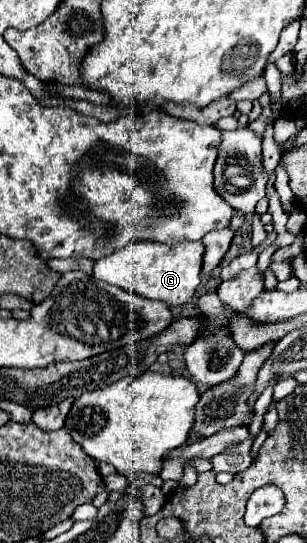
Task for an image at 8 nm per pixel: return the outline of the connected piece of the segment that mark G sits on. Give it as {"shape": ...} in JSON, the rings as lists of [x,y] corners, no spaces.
{"shape":[[[134,241],[124,249],[118,249],[112,255],[100,259],[94,265],[92,277],[128,289],[140,297],[164,301],[170,307],[182,307],[194,297],[198,285],[202,283],[202,255],[204,255],[202,241],[182,241],[178,245]]]}

